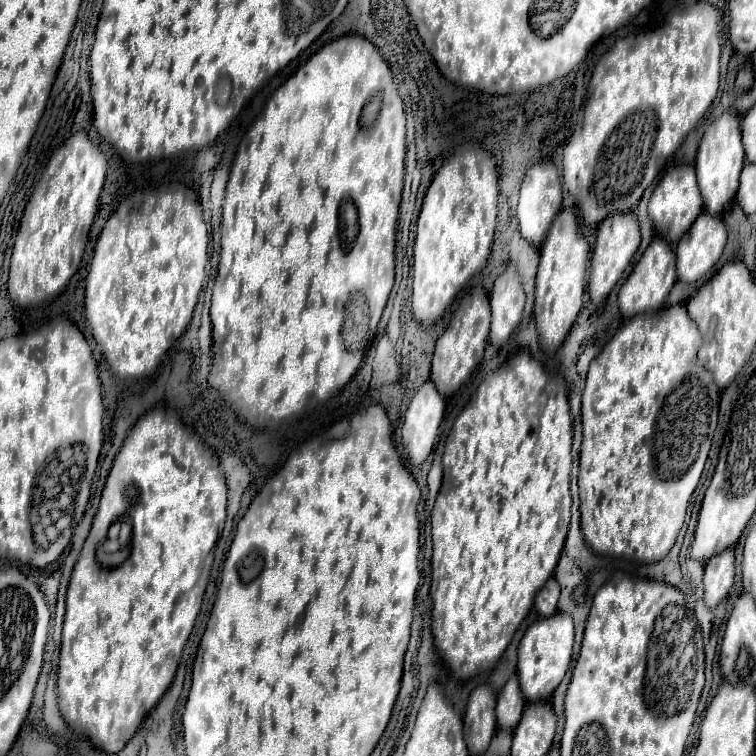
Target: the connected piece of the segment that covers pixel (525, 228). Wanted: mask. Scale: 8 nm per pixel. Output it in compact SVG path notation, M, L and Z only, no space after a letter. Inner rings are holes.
M539 161L535 163L527 173L521 183L521 195L519 195L519 205L517 205L517 219L519 219L519 229L521 235L527 243L541 247L541 243L547 237L547 231L555 219L555 215L561 211L561 199L563 199L563 187L559 181L557 167L551 161Z

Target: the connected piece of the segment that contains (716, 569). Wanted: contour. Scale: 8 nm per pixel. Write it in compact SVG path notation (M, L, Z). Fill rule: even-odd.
M733 549L723 551L721 555L715 555L705 565L705 605L709 609L715 609L729 593L735 581L735 567L733 567Z

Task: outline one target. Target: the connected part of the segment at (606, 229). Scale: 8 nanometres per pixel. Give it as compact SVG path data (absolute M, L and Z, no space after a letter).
M615 213L613 217L601 221L597 229L597 241L595 241L595 249L591 257L591 273L589 273L589 295L595 307L601 307L607 301L607 295L623 277L623 271L631 263L639 243L641 243L641 233L633 213Z

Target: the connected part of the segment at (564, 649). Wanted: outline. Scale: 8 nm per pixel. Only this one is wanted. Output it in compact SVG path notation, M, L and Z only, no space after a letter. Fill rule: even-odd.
M555 613L553 617L543 617L535 621L523 635L519 643L519 665L517 677L521 681L521 693L525 701L547 701L553 691L563 681L573 655L575 629L573 619L567 613Z

